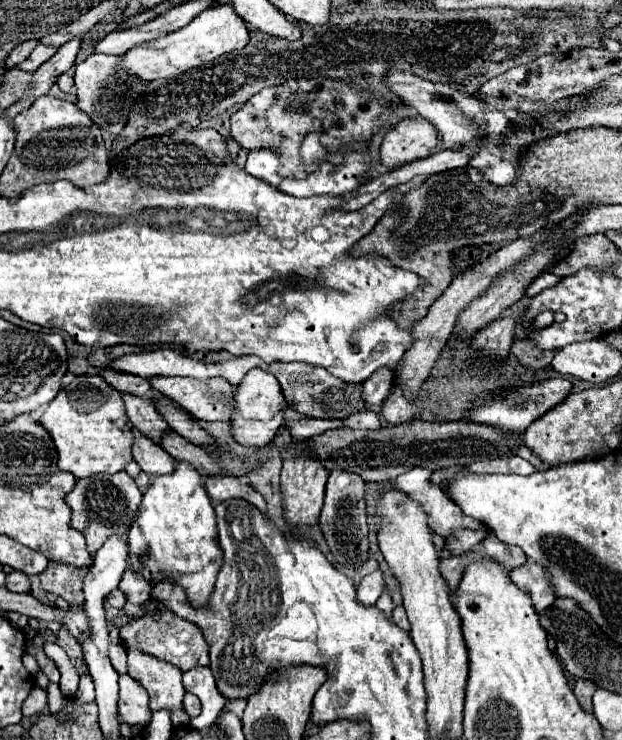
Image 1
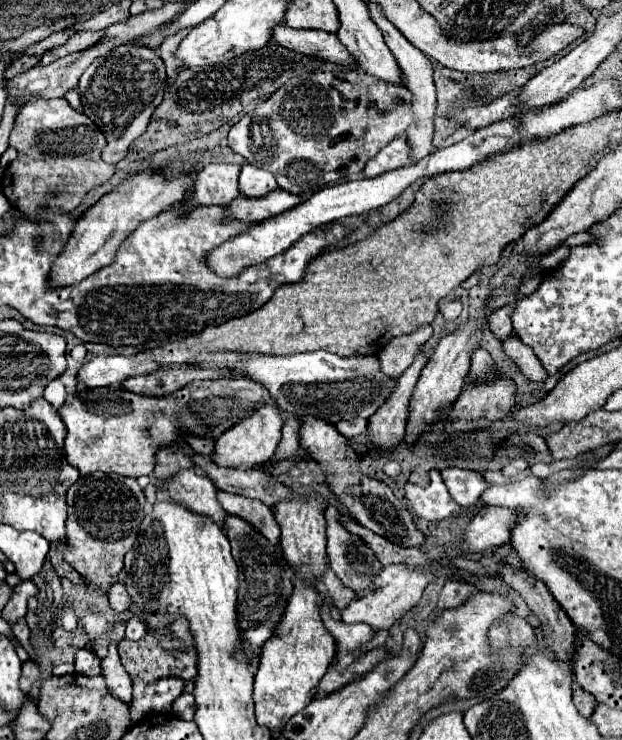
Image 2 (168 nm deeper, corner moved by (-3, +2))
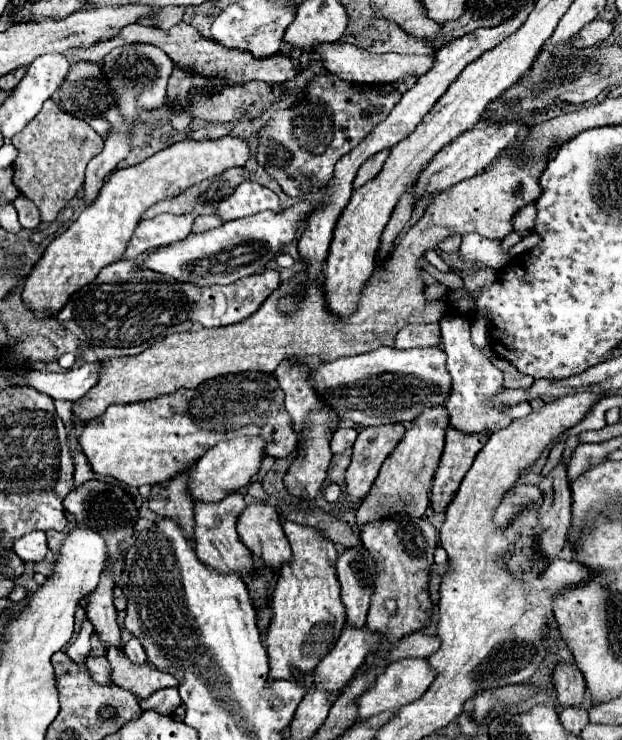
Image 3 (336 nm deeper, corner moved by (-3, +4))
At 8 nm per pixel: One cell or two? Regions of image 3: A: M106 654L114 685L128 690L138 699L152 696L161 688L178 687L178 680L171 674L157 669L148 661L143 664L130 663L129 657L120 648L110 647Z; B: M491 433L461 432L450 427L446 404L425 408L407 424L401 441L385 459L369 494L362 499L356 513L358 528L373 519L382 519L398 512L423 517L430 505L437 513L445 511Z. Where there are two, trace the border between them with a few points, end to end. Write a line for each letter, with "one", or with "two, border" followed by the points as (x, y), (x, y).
A: one
B: two, border (449, 427), (445, 430), (442, 452), (431, 481), (430, 504)

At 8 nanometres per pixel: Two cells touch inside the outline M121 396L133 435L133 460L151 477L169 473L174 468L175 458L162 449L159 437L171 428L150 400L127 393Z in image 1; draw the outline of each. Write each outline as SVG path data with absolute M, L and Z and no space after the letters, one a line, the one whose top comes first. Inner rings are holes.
M121 393L121 396L130 425L138 428L147 438L159 443L161 433L167 432L171 428L164 422L153 403L143 396L134 394Z
M130 425L130 429L133 435L133 460L139 464L141 471L151 477L169 473L174 468L175 458L165 452L159 443L144 436L135 426Z

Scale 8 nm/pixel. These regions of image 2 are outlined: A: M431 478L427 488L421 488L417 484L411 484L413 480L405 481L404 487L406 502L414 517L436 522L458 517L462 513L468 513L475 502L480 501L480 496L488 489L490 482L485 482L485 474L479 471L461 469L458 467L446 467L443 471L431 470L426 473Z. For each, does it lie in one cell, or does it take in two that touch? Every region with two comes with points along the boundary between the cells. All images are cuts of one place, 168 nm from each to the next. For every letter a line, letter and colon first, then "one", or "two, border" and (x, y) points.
A: two, border (440, 471), (442, 481), (449, 495), (459, 505), (468, 509)

